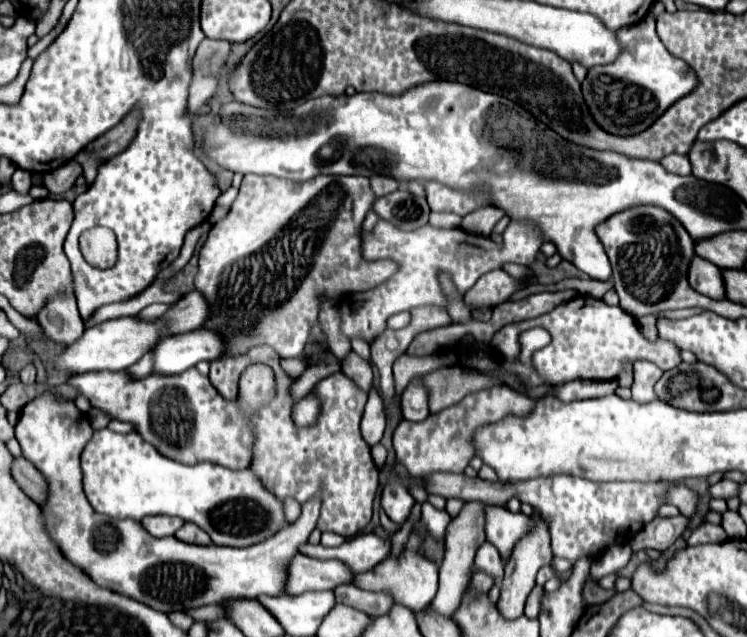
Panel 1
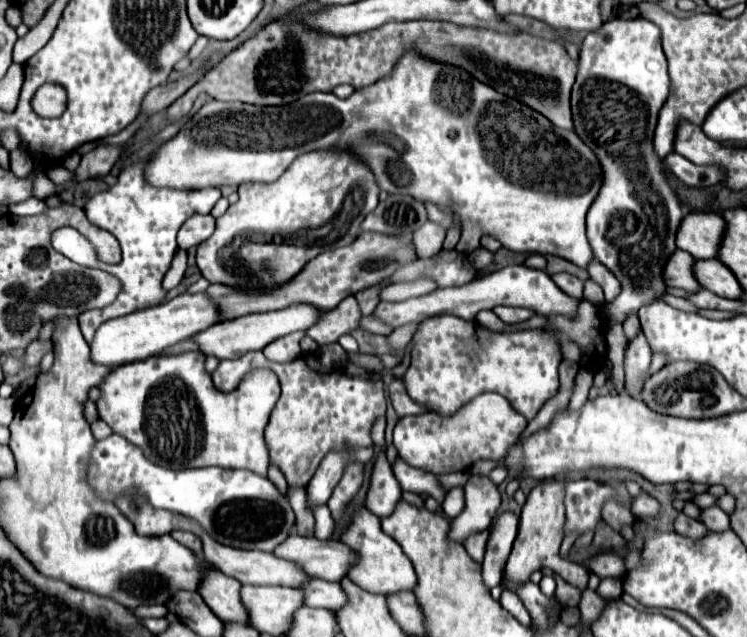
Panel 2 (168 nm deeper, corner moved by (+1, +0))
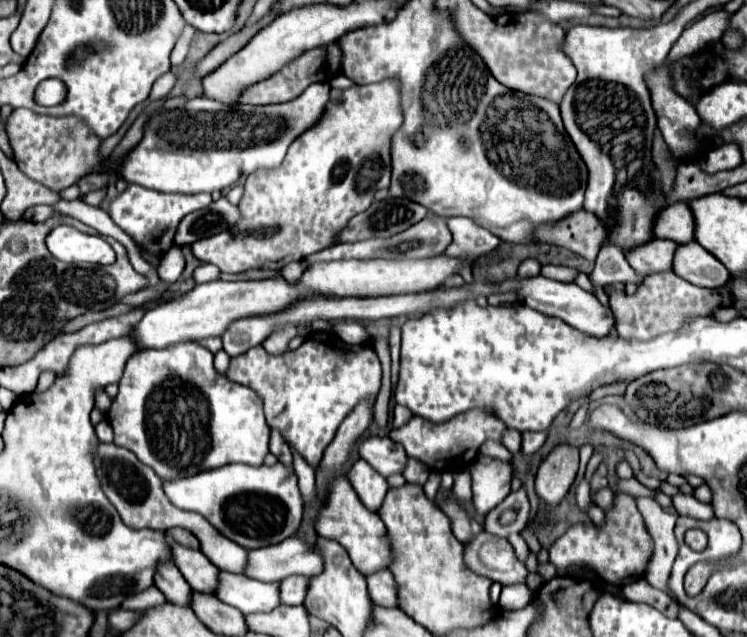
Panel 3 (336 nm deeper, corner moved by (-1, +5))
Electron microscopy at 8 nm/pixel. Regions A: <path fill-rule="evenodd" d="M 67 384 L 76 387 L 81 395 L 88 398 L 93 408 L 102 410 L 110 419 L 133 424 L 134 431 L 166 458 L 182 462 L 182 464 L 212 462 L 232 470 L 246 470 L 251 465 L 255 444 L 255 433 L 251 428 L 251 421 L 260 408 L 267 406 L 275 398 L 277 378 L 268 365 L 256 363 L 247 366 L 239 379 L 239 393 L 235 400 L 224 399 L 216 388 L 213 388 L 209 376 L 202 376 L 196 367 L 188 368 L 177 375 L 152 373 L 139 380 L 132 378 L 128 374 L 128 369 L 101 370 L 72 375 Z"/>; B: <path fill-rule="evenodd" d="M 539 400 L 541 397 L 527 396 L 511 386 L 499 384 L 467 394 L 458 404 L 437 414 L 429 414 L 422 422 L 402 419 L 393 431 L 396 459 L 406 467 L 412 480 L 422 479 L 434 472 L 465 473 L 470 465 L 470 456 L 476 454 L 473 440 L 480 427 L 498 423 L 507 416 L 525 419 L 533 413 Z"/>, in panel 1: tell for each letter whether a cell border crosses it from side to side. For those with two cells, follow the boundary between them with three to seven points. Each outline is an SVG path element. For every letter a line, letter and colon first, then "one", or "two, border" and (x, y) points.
A: one
B: one

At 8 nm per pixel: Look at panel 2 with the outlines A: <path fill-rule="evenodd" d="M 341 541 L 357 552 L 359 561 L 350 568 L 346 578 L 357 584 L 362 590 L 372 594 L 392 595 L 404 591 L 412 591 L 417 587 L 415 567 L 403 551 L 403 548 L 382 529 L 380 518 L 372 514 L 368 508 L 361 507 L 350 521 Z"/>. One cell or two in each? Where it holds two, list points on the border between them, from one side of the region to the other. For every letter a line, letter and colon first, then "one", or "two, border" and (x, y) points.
A: one

